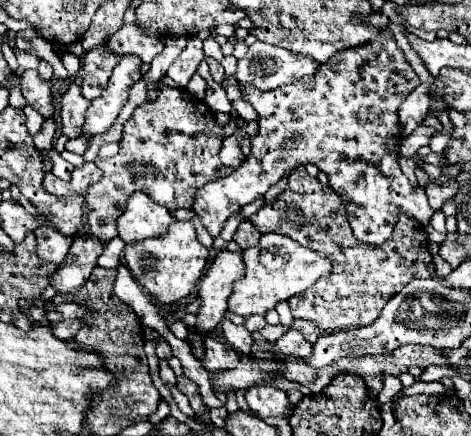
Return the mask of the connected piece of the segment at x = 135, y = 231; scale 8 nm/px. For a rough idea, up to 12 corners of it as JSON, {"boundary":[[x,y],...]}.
{"boundary":[[135,192],[117,220],[123,242],[163,236],[175,218]]}

